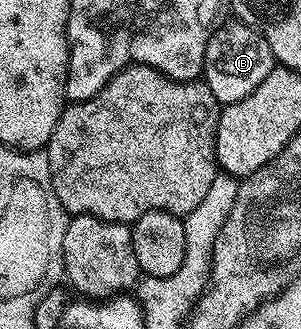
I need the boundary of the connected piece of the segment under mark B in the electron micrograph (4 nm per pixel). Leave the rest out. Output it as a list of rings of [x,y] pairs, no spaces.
[[[222,21],[207,40],[203,80],[211,88],[215,100],[222,104],[243,100],[267,77],[275,65],[275,59],[265,37],[245,22]]]

